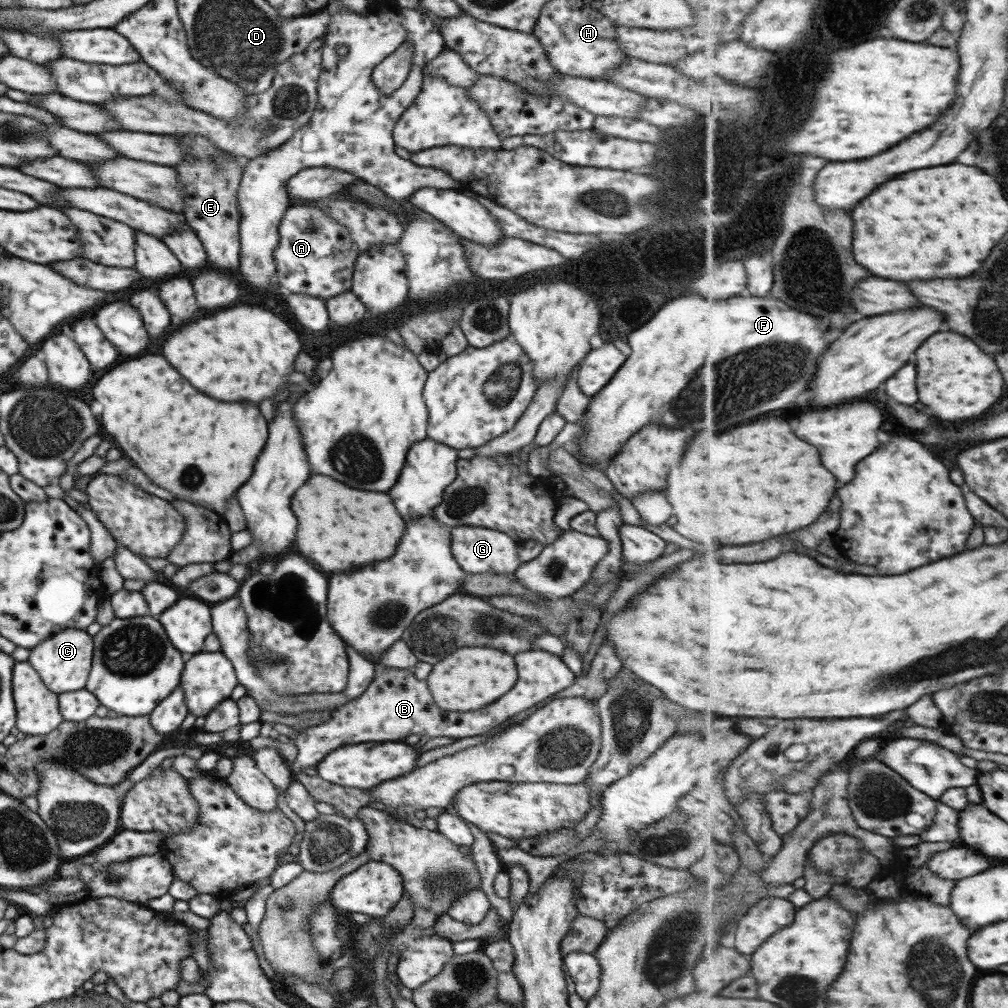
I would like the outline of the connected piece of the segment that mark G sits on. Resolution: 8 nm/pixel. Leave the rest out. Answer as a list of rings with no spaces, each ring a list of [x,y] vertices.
[[[450,527],[450,551],[457,560],[459,568],[471,574],[511,574],[519,566],[517,560],[517,546],[515,540],[500,530],[488,529],[487,527]]]

